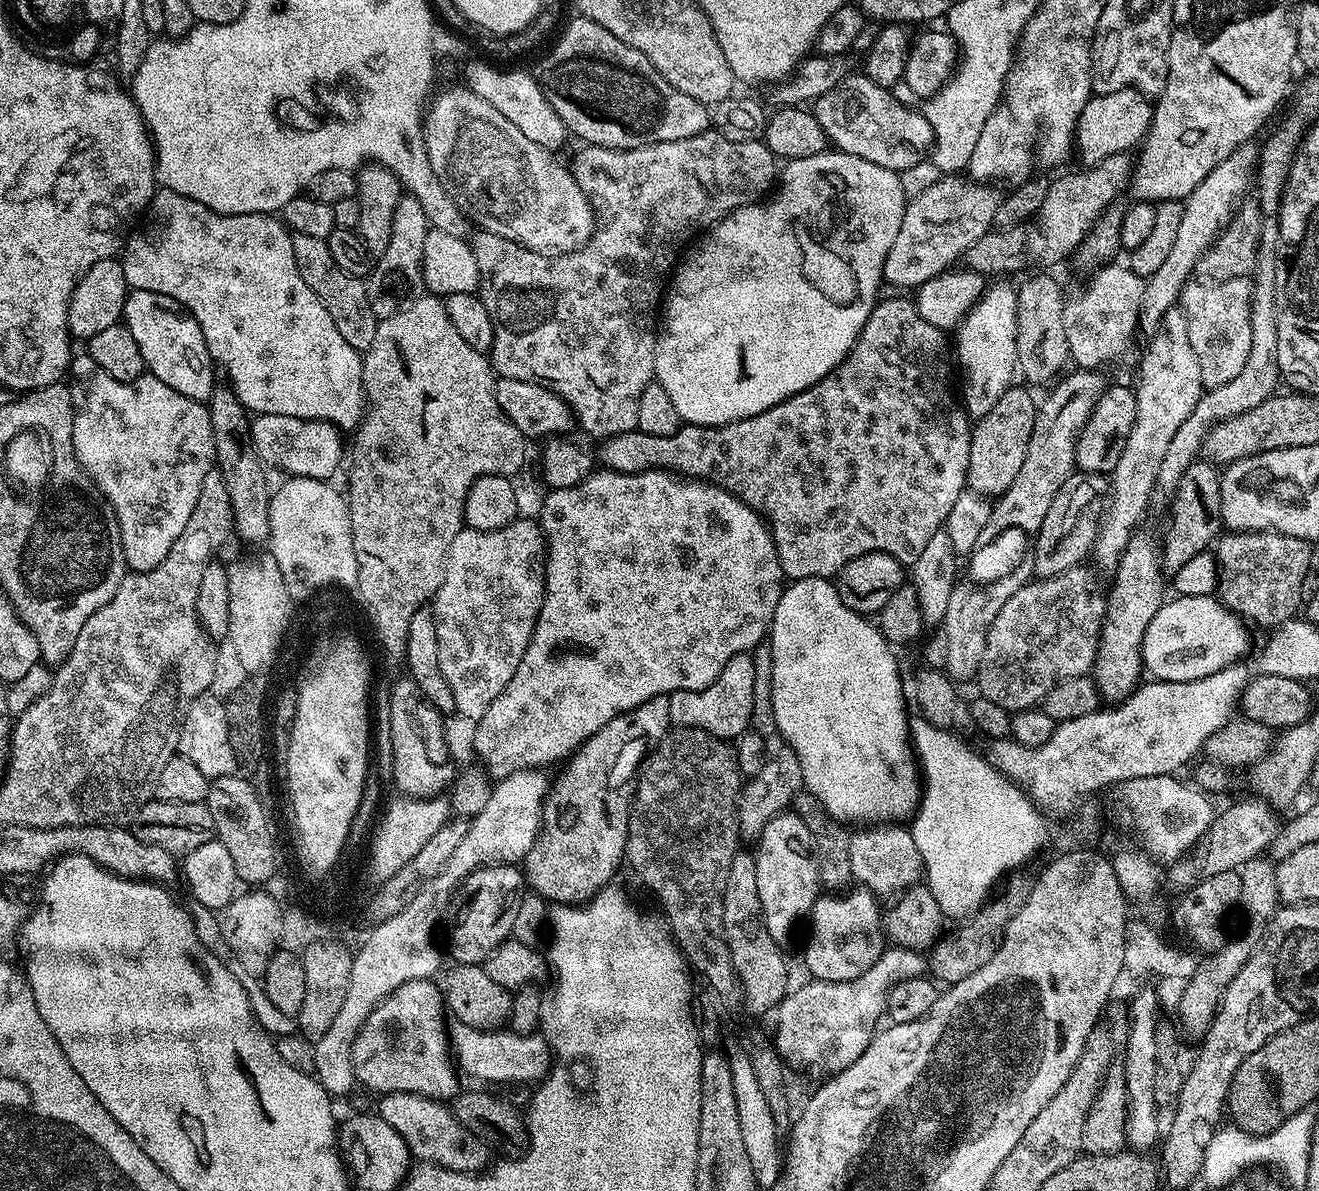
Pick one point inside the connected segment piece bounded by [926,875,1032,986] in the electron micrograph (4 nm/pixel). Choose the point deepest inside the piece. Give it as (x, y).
(956, 957)

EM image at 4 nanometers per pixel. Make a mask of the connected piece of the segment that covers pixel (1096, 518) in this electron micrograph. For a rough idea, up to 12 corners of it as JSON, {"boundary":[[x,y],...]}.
{"boundary":[[1076,470],[1030,553],[1045,580],[1089,559],[1109,477]]}

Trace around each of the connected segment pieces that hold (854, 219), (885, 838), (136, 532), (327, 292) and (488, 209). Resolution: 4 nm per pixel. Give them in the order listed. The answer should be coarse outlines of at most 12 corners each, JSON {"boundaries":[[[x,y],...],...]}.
{"boundaries":[[[839,150],[679,257],[654,380],[681,421],[826,378],[906,195]],[[869,825],[850,834],[853,879],[898,896],[923,875],[911,831]],[[70,365],[74,454],[154,570],[216,451],[201,401]],[[292,236],[302,282],[338,334],[367,352],[378,318],[365,281],[322,238]],[[452,88],[426,154],[477,229],[576,252],[596,214],[571,171]]]}

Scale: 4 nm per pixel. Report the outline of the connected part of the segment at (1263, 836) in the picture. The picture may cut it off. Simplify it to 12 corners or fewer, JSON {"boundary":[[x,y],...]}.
{"boundary":[[1267,800],[1219,813],[1167,869],[1180,890],[1237,871],[1282,824]]}

